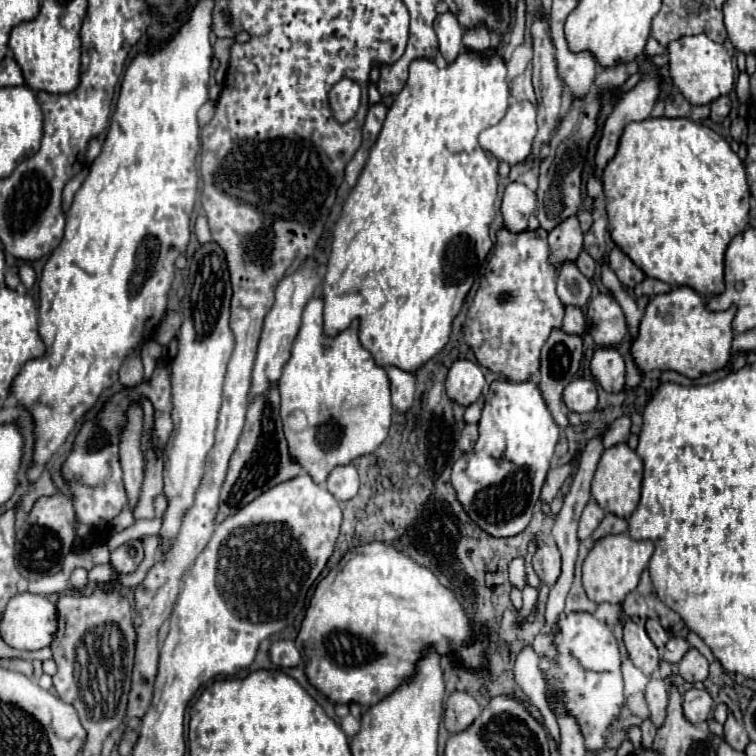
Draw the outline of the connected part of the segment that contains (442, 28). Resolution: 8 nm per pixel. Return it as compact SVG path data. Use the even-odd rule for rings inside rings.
M448 10L444 14L436 16L434 30L440 40L440 52L446 58L446 62L452 62L460 50L462 50L462 26L456 22L456 16Z

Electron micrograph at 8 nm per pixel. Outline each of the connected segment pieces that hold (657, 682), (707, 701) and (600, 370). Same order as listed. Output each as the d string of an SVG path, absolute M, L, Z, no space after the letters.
M654 678L646 686L646 702L650 706L650 720L656 728L664 724L664 714L668 712L668 684L662 678Z
M690 688L684 696L682 696L682 708L684 708L684 716L688 718L688 722L692 724L704 724L714 708L714 700L706 690L698 690L698 688Z
M598 348L592 356L590 370L596 378L596 382L608 392L622 392L624 390L624 374L626 374L626 362L620 356L616 348Z

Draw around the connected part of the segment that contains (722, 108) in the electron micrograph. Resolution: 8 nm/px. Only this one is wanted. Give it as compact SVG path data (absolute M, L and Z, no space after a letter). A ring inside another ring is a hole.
M720 96L718 100L714 100L712 104L710 104L710 108L712 108L712 114L710 114L710 118L712 118L712 122L724 122L724 118L728 116L728 112L730 112L730 98L728 96Z

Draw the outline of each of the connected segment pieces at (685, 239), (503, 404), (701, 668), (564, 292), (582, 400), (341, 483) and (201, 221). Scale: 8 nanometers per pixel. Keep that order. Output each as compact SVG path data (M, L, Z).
M648 118L642 122L630 122L624 128L624 134L620 138L614 158L608 162L608 166L602 172L602 184L604 184L604 194L606 194L608 232L610 232L612 240L616 242L616 246L620 250L624 250L624 254L628 254L628 258L632 258L632 262L636 262L636 266L640 266L640 270L644 270L646 276L662 280L670 286L688 286L688 288L696 290L700 296L712 296L712 294L724 292L724 254L726 254L730 240L736 234L740 234L742 230L746 230L746 226L748 226L750 190L748 182L746 182L742 160L732 152L730 144L720 134L716 134L708 126L696 124L688 118Z
M496 380L492 382L490 392L486 396L478 428L480 428L480 438L476 446L472 448L472 452L456 460L452 468L452 486L456 490L456 498L460 498L460 504L464 506L464 512L484 532L488 532L494 538L510 538L520 534L528 526L534 504L540 500L540 488L544 484L554 454L554 446L558 442L558 426L552 420L552 414L548 412L546 402L532 380L522 384Z
M690 648L678 664L678 674L686 682L704 682L708 678L708 660L696 648Z
M566 262L558 276L558 298L564 306L584 306L590 298L590 280L572 264Z
M572 380L566 388L564 388L564 404L570 412L576 414L584 414L584 412L592 412L598 403L597 385L592 380Z
M354 464L336 466L326 480L326 488L334 494L336 500L350 500L352 496L356 496L356 492L358 492L358 472L356 472Z
M204 214L198 216L194 230L196 230L196 236L198 236L198 242L200 242L200 244L208 244L208 242L212 242L212 238L210 238L210 230L208 230L206 216L204 216Z

